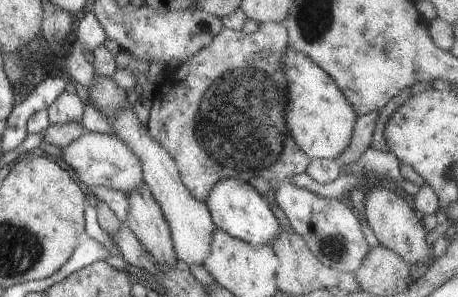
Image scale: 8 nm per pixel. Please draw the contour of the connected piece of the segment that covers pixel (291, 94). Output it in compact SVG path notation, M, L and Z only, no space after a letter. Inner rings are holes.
M288 46L282 59L282 69L286 70L286 81L290 85L287 91L286 126L289 126L297 145L309 159L337 160L349 144L359 116L334 79L311 58Z

